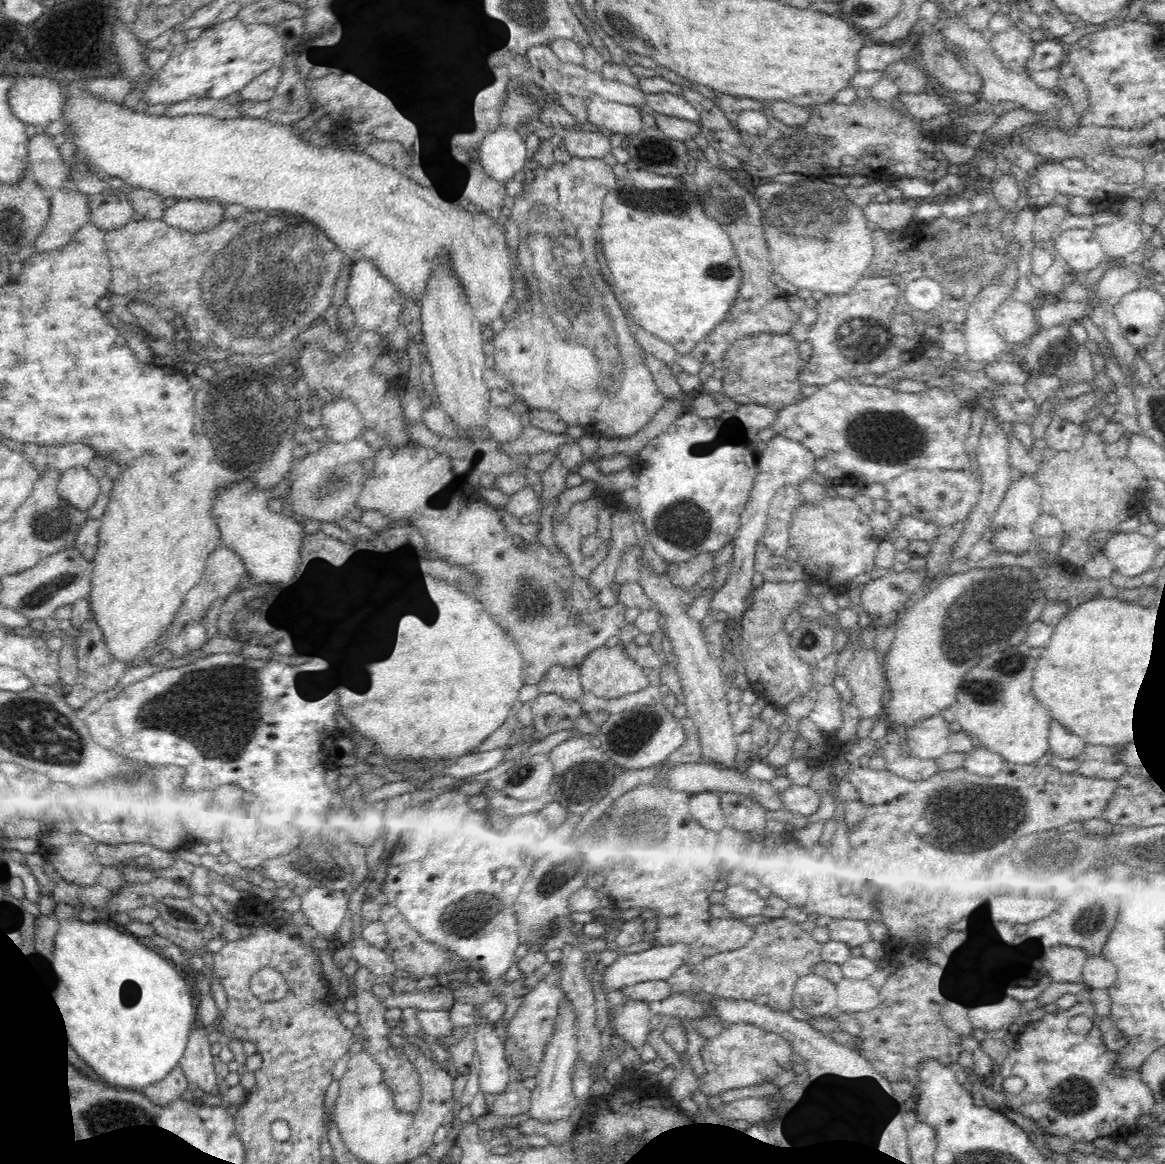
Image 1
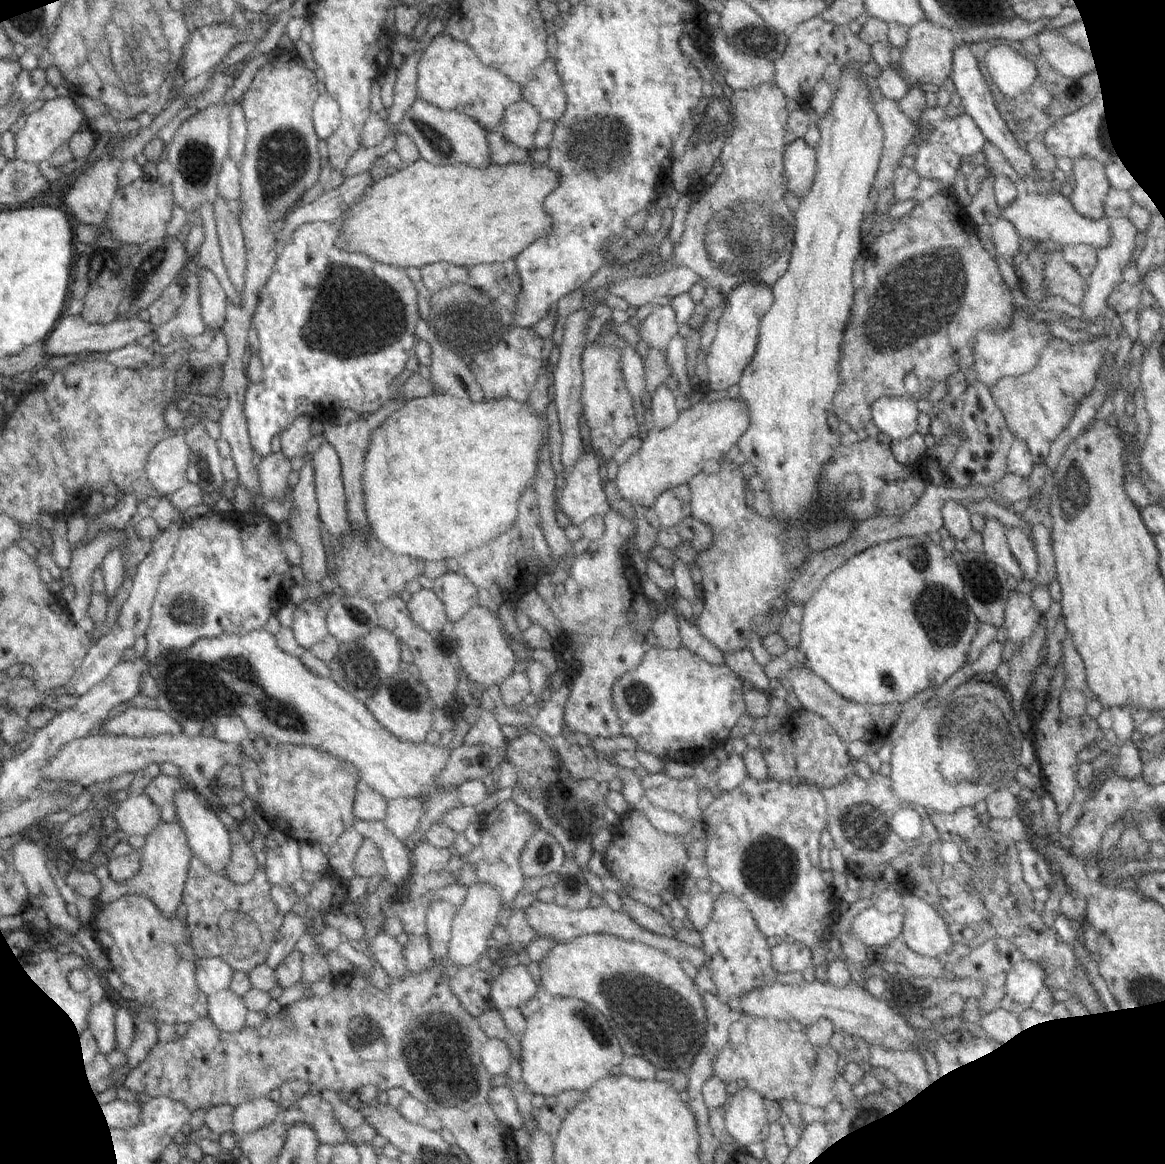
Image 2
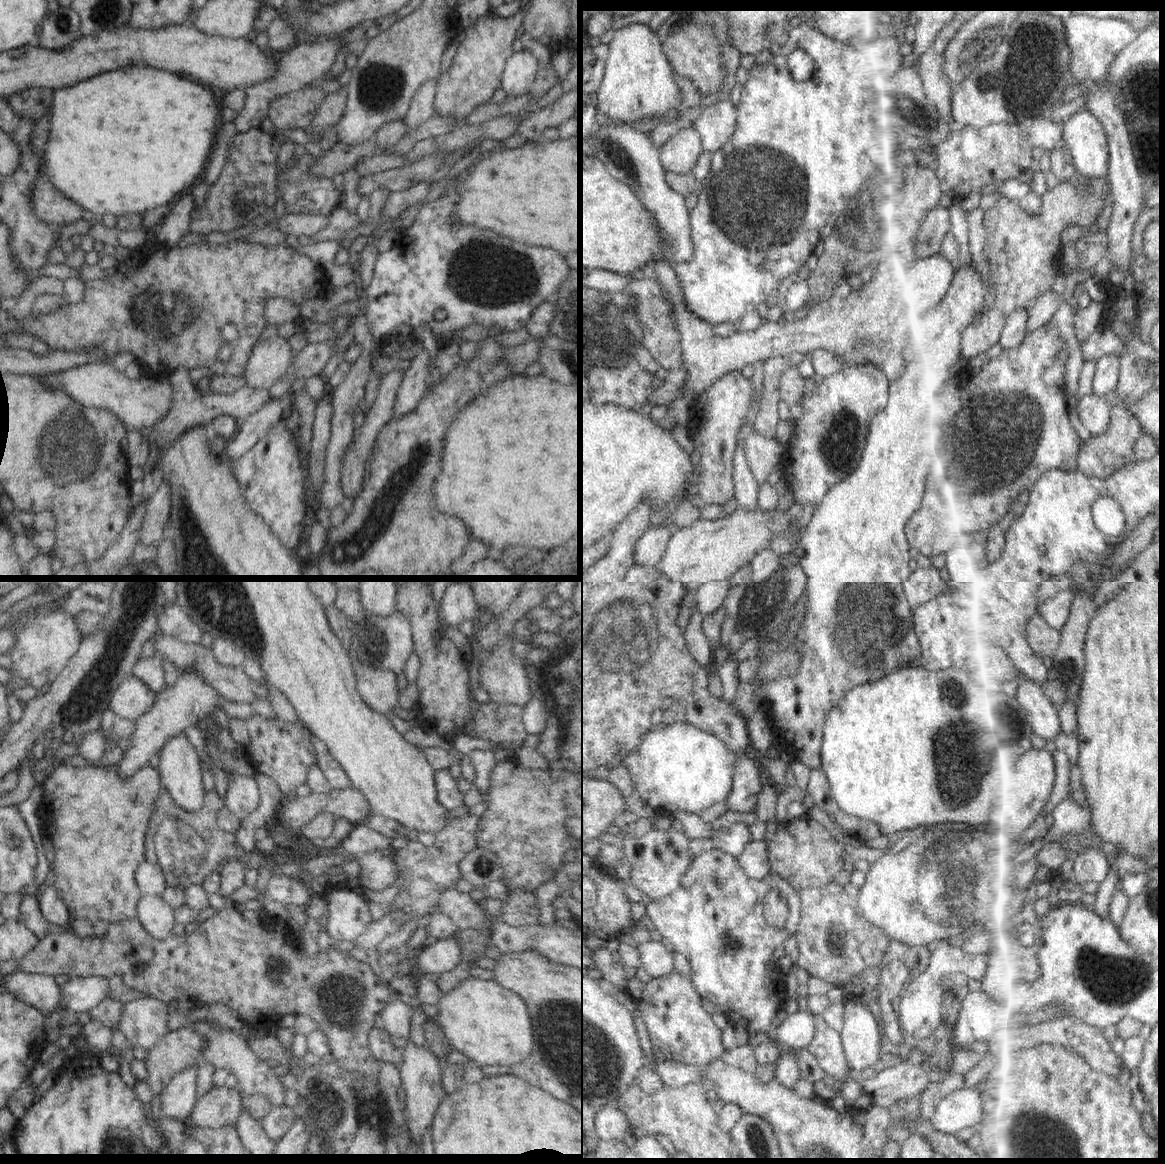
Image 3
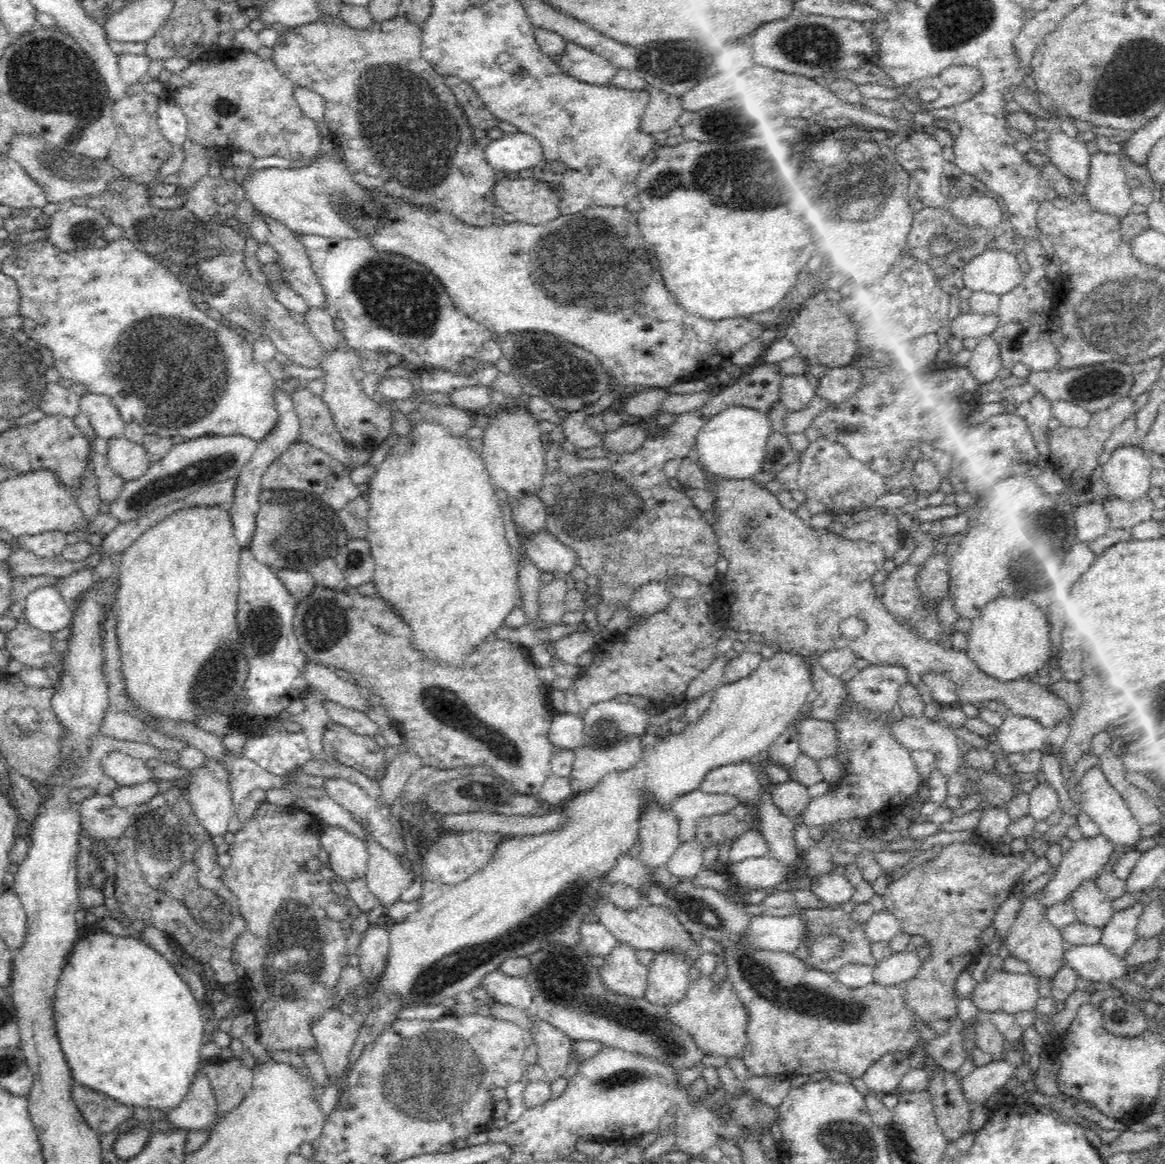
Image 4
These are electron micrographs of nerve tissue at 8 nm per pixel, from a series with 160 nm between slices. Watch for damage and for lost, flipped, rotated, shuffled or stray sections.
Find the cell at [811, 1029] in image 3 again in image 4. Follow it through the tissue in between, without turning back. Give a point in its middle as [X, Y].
[986, 363]

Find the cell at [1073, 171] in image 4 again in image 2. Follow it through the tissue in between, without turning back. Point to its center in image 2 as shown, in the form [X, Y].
[1023, 982]

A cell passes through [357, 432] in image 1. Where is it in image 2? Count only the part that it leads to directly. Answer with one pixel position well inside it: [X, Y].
[655, 333]

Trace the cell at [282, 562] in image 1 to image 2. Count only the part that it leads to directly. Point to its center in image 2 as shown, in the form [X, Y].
[630, 90]

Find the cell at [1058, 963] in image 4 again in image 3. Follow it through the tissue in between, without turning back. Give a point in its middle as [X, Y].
[175, 1050]

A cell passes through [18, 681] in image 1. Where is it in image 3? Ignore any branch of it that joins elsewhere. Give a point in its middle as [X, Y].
[518, 75]

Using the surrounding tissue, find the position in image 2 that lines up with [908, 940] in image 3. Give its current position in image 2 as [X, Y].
[942, 815]

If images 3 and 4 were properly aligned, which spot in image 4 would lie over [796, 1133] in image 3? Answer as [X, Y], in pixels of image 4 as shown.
[1092, 340]

